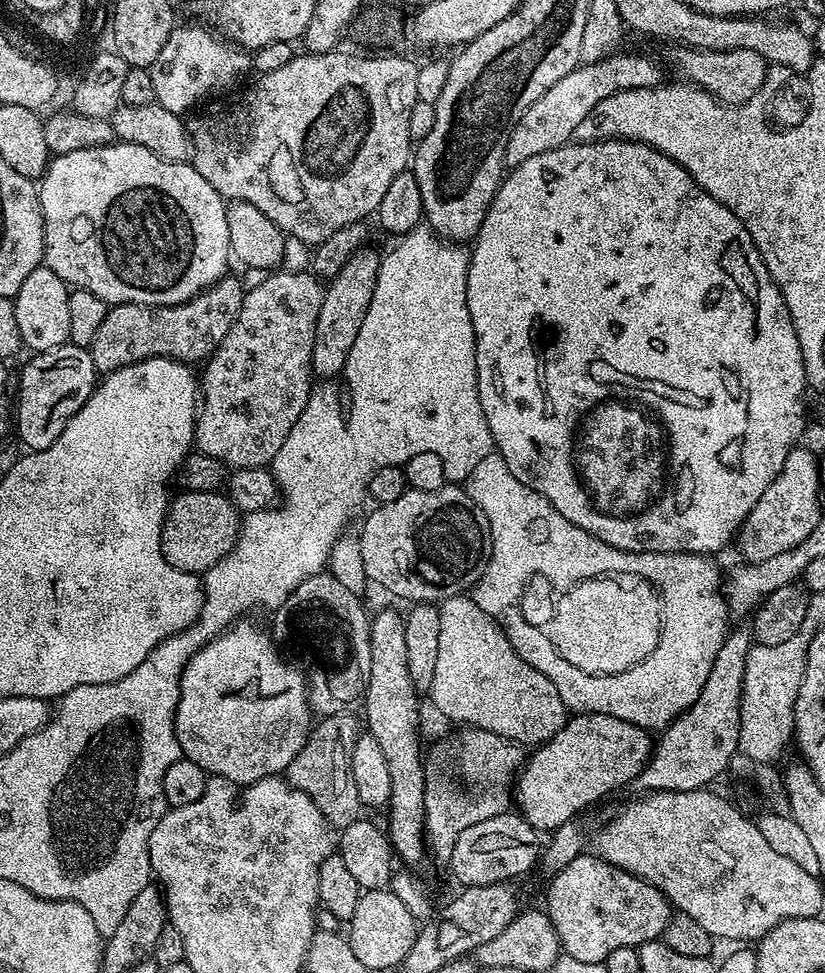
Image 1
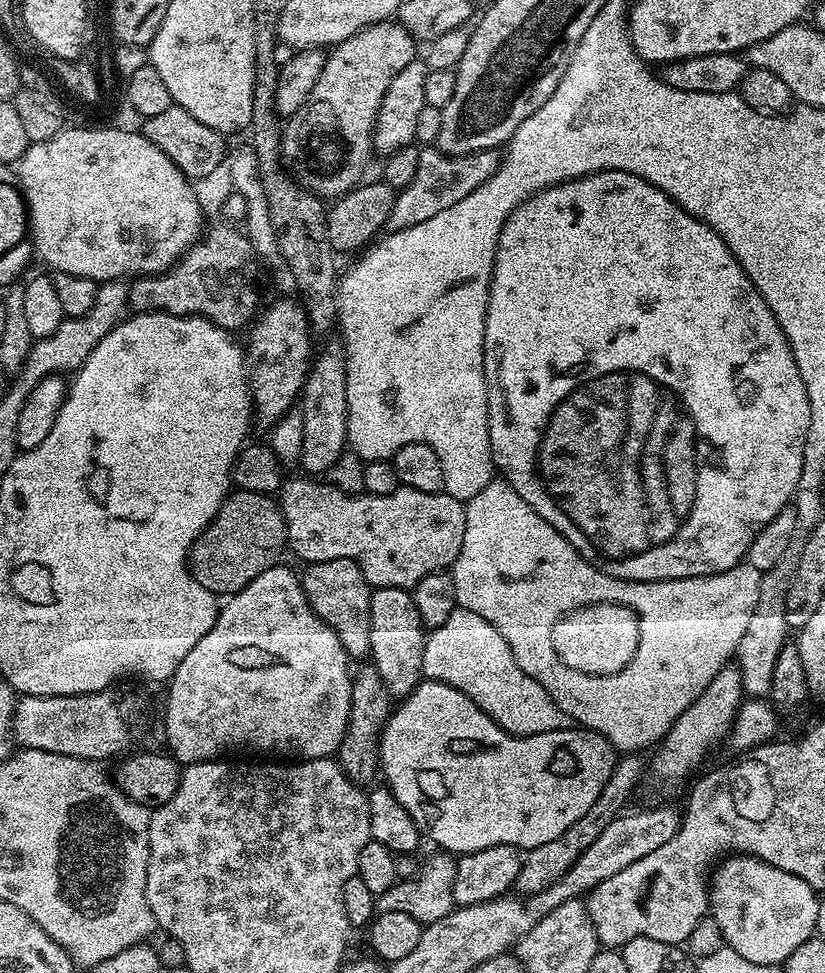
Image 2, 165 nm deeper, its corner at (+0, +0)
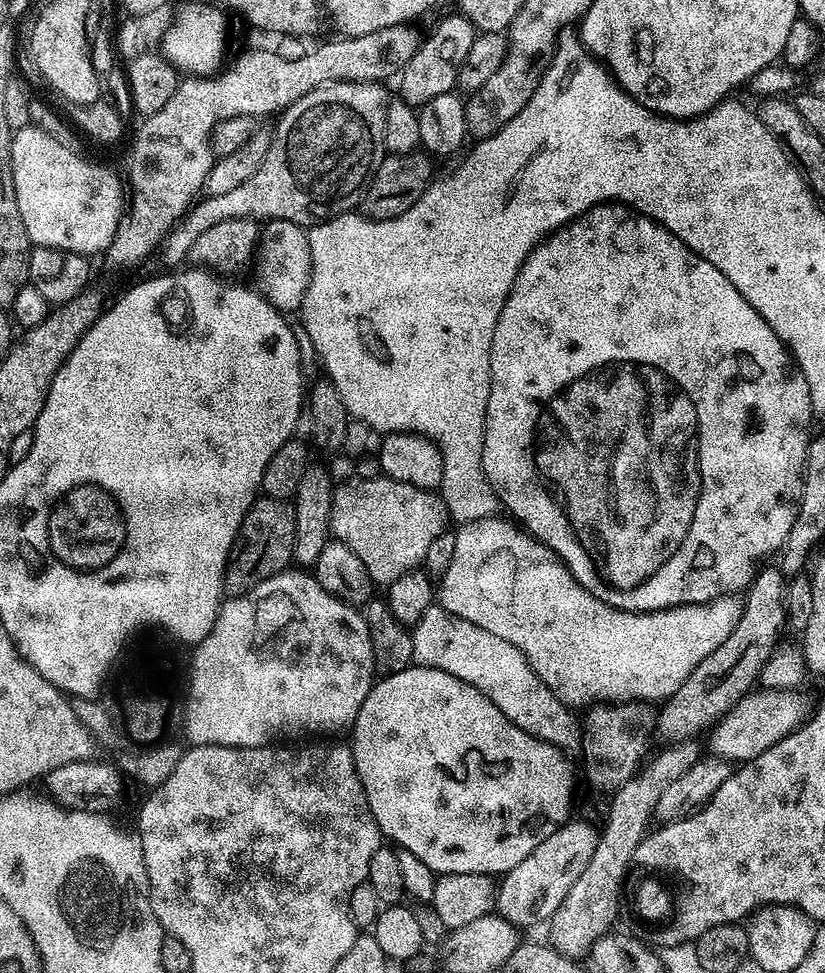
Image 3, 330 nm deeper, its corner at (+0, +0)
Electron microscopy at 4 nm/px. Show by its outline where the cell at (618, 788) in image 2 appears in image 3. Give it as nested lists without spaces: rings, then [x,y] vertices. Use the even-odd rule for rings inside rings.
[[[764,566],[757,571],[747,589],[744,601],[744,613],[734,628],[734,634],[710,654],[698,662],[686,682],[676,693],[663,701],[660,717],[656,720],[656,732],[669,745],[683,743],[684,740],[696,740],[699,732],[707,733],[719,722],[740,699],[753,691],[760,679],[762,666],[773,652],[777,651],[780,640],[780,626],[786,622],[784,594],[786,577],[779,567]]]

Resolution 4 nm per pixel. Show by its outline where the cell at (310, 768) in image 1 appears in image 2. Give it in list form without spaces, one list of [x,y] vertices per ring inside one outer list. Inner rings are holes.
[[[364,662],[360,672],[355,673],[350,698],[350,718],[346,726],[346,734],[340,743],[338,763],[344,773],[358,785],[367,785],[372,775],[377,775],[380,762],[380,734],[384,731],[388,717],[394,707],[394,698],[386,690],[378,670],[371,662]]]

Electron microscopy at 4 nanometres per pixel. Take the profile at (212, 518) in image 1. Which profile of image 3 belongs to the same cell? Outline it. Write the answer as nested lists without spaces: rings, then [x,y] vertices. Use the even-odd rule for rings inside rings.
[[[258,498],[254,501],[242,518],[242,526],[228,556],[228,565],[224,567],[223,591],[229,597],[246,594],[266,578],[285,571],[293,563],[295,517],[289,501],[267,498]]]

